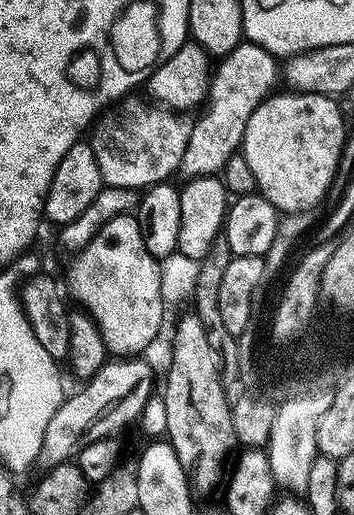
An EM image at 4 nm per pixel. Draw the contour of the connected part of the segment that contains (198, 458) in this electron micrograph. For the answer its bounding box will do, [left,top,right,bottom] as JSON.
[162,313,238,496]

